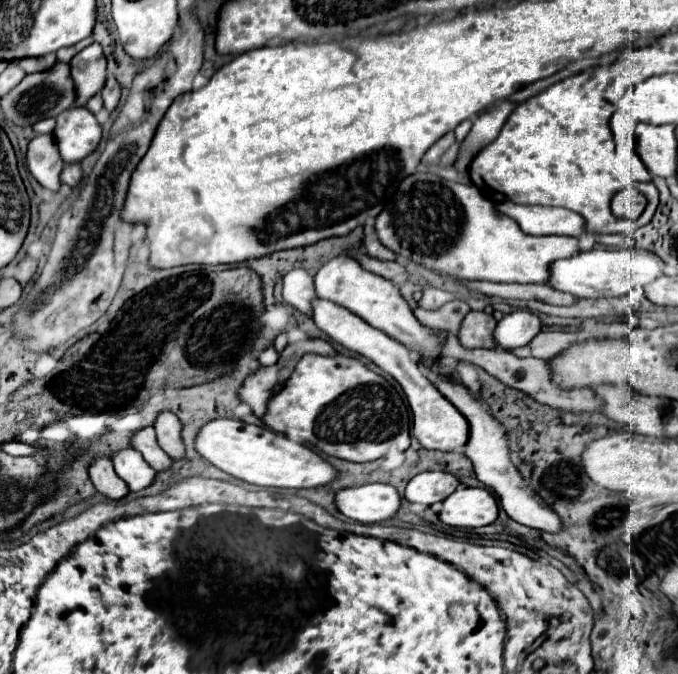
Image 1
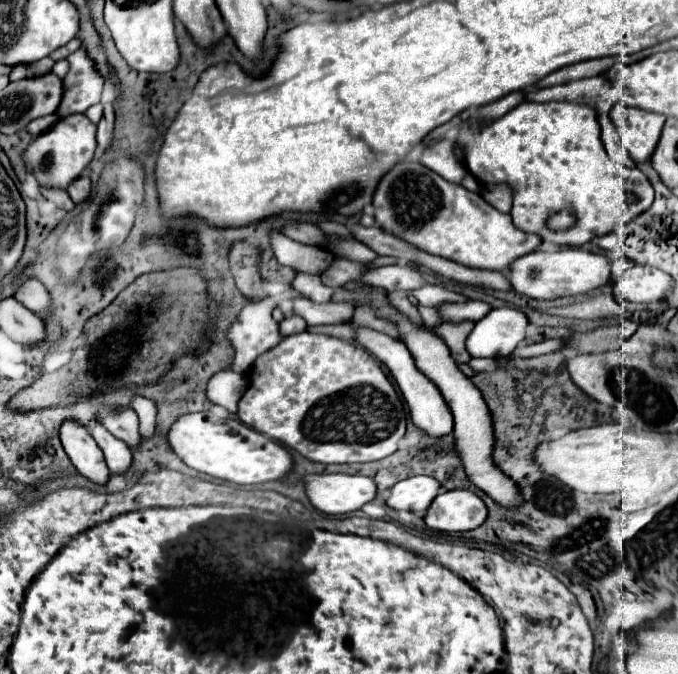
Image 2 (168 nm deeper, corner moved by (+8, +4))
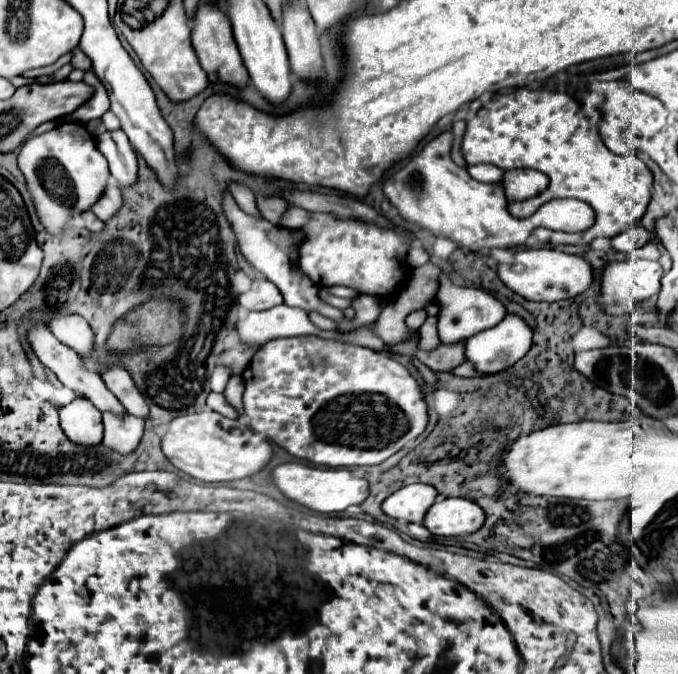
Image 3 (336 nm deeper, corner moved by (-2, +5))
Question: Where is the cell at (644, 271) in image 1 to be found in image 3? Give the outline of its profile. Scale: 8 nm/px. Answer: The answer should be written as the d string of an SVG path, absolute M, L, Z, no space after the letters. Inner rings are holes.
M520 250L514 254L512 262L504 262L498 266L500 280L514 290L516 294L524 296L526 300L534 302L558 302L566 298L576 298L592 284L592 266L574 254L566 254L560 250Z

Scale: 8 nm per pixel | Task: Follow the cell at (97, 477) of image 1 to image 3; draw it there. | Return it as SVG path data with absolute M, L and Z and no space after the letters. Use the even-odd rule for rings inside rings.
M76 398L60 408L60 424L74 444L92 448L102 442L102 414L84 398Z

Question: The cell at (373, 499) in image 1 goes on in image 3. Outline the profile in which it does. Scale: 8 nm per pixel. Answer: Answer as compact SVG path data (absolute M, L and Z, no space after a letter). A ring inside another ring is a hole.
M290 462L290 464L276 466L272 478L284 496L320 514L342 512L352 504L362 504L370 494L368 480L354 476L348 468L316 468L300 462Z

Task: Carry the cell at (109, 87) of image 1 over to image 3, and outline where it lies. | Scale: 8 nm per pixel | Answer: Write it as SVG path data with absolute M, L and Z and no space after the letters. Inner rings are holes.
M106 130L96 138L98 150L104 154L110 166L112 178L120 186L130 186L136 180L136 170L138 170L138 156L134 148L130 146L128 136L122 130Z

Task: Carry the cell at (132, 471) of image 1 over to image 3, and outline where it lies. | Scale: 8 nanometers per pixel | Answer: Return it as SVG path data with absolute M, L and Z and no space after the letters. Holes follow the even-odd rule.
M104 414L104 440L102 444L122 456L128 456L134 452L142 440L144 434L144 420L138 420L136 416L126 414L124 418L118 418L114 414Z

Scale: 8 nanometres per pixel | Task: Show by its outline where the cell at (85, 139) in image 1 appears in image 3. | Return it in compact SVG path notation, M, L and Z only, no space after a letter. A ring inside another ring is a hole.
M64 122L46 134L30 136L20 150L18 166L26 176L38 218L48 232L64 230L72 214L88 210L102 196L102 188L110 178L106 158L96 148L94 136L80 122Z

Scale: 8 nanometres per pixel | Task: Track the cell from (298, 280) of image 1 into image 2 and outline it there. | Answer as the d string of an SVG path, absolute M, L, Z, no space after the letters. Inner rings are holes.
M294 299L294 313L300 313L308 325L324 325L324 323L346 323L352 319L354 307L344 303L312 303L308 299Z

